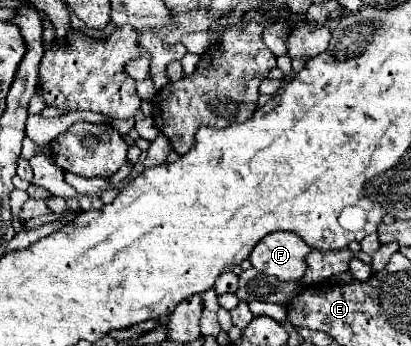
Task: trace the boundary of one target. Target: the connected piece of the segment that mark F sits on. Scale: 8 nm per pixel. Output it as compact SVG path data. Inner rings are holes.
M274 232L254 246L254 252L250 252L248 260L256 270L278 280L292 282L304 276L304 258L310 254L310 250L312 248L292 232Z

